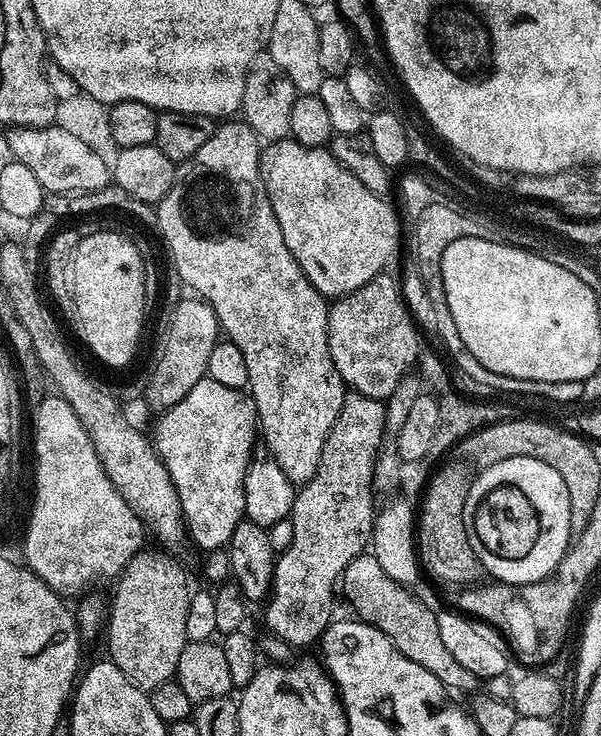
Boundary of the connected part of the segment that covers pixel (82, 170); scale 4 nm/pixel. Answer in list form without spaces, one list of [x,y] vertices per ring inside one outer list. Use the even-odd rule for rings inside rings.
[[[56,124],[11,128],[5,135],[13,157],[23,165],[30,166],[47,193],[89,193],[111,183],[111,169],[108,169],[91,145]]]

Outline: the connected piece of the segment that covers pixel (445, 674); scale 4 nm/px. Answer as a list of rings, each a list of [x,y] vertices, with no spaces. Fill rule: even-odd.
[[[365,552],[350,562],[340,579],[340,588],[349,604],[354,608],[357,619],[382,630],[398,651],[429,670],[449,691],[477,693],[482,686],[479,676],[463,669],[451,657],[450,650],[443,645],[438,633],[436,612],[418,600],[405,585],[396,584],[386,575],[376,556]]]

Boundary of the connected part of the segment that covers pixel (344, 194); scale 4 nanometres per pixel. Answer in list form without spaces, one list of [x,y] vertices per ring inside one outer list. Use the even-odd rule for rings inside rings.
[[[293,138],[273,140],[261,151],[260,169],[262,170],[264,185],[268,191],[268,197],[272,203],[274,218],[278,218],[278,226],[282,226],[282,238],[286,242],[290,254],[294,254],[298,266],[302,266],[306,278],[322,295],[324,295],[324,297],[339,298],[341,296],[349,296],[354,290],[366,286],[366,282],[370,282],[376,276],[381,275],[381,273],[387,269],[388,264],[394,260],[402,244],[401,221],[398,219],[398,216],[396,220],[395,214],[392,213],[391,206],[387,204],[389,201],[383,196],[370,194],[370,190],[366,190],[366,186],[362,186],[362,182],[358,182],[358,178],[354,178],[354,174],[350,174],[350,170],[346,170],[332,157],[331,151],[329,151],[327,147],[308,148],[306,145],[298,143]]]

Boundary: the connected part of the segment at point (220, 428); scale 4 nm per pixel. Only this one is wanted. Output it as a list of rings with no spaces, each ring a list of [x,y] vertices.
[[[207,378],[200,380],[182,402],[172,408],[165,408],[159,413],[160,421],[156,424],[156,433],[150,436],[155,451],[165,464],[169,476],[177,488],[181,500],[181,510],[187,524],[187,535],[205,550],[220,550],[227,545],[234,534],[234,526],[245,519],[244,514],[244,479],[248,464],[253,458],[252,447],[258,442],[258,417],[256,405],[241,389],[221,386]]]

